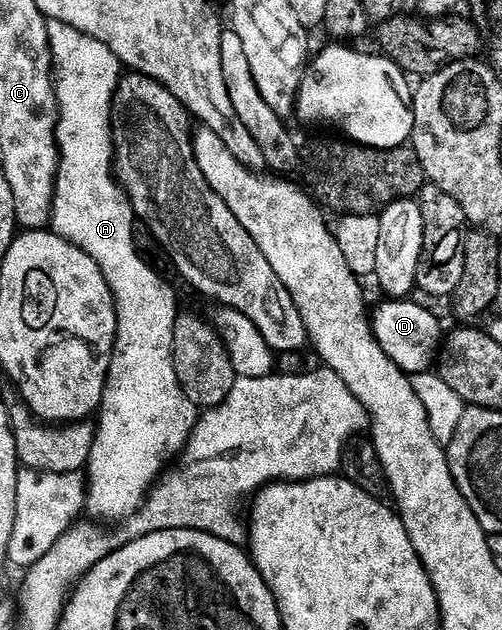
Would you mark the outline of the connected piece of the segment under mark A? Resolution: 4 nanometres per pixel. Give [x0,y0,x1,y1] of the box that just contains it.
[49,19,199,523]

